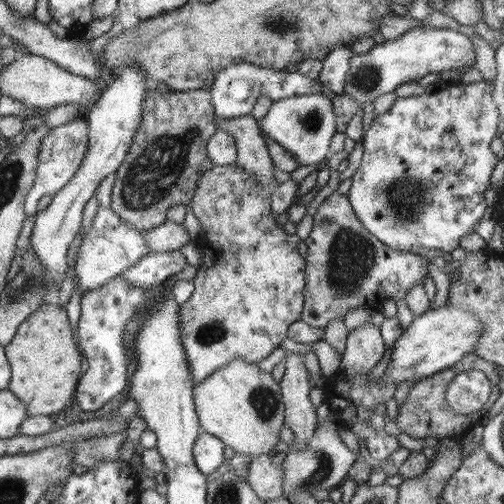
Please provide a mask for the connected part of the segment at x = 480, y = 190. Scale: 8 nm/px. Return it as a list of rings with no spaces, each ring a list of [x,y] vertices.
[[[489,80],[449,84],[438,92],[429,89],[418,96],[397,97],[390,110],[376,115],[362,139],[362,161],[347,193],[355,215],[372,236],[398,250],[424,246],[451,252],[462,236],[476,229],[487,208],[484,192],[499,161],[490,149],[501,121],[492,93]]]

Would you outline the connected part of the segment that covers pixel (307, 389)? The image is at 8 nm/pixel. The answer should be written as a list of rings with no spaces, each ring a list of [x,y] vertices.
[[[287,353],[286,370],[279,382],[286,408],[284,424],[294,433],[295,451],[302,450],[317,431],[317,409],[310,400],[312,382],[303,362],[299,354]]]

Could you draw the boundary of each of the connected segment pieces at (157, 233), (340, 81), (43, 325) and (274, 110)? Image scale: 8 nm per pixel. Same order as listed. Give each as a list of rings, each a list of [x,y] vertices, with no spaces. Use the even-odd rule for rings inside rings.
[[[166,221],[156,228],[145,231],[143,237],[152,253],[180,249],[190,241],[184,225],[174,221]]]
[[[350,46],[336,47],[323,60],[319,82],[326,88],[331,88],[335,95],[342,95],[345,92],[345,81],[349,73],[352,55]]]
[[[40,305],[22,321],[14,338],[5,347],[5,356],[11,367],[9,392],[26,405],[29,416],[60,413],[71,405],[85,365],[76,350],[65,307]]]
[[[324,94],[294,95],[273,101],[268,113],[259,122],[259,128],[268,138],[291,152],[302,166],[331,157],[329,144],[338,132],[333,103]]]

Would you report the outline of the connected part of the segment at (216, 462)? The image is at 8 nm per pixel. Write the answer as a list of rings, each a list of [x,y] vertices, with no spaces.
[[[202,430],[193,446],[194,461],[200,473],[207,476],[222,466],[225,446],[222,440]]]

